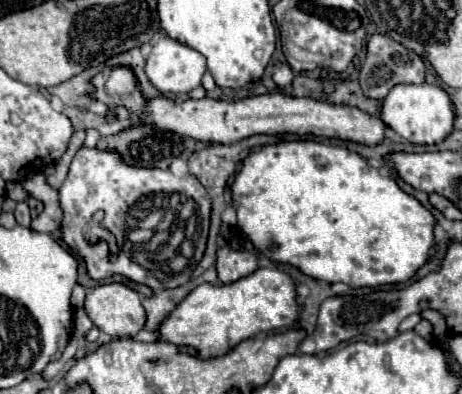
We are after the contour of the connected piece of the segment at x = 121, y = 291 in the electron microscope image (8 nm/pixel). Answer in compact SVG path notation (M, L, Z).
M121 283L91 289L85 297L85 311L109 337L135 337L147 319L141 295Z

